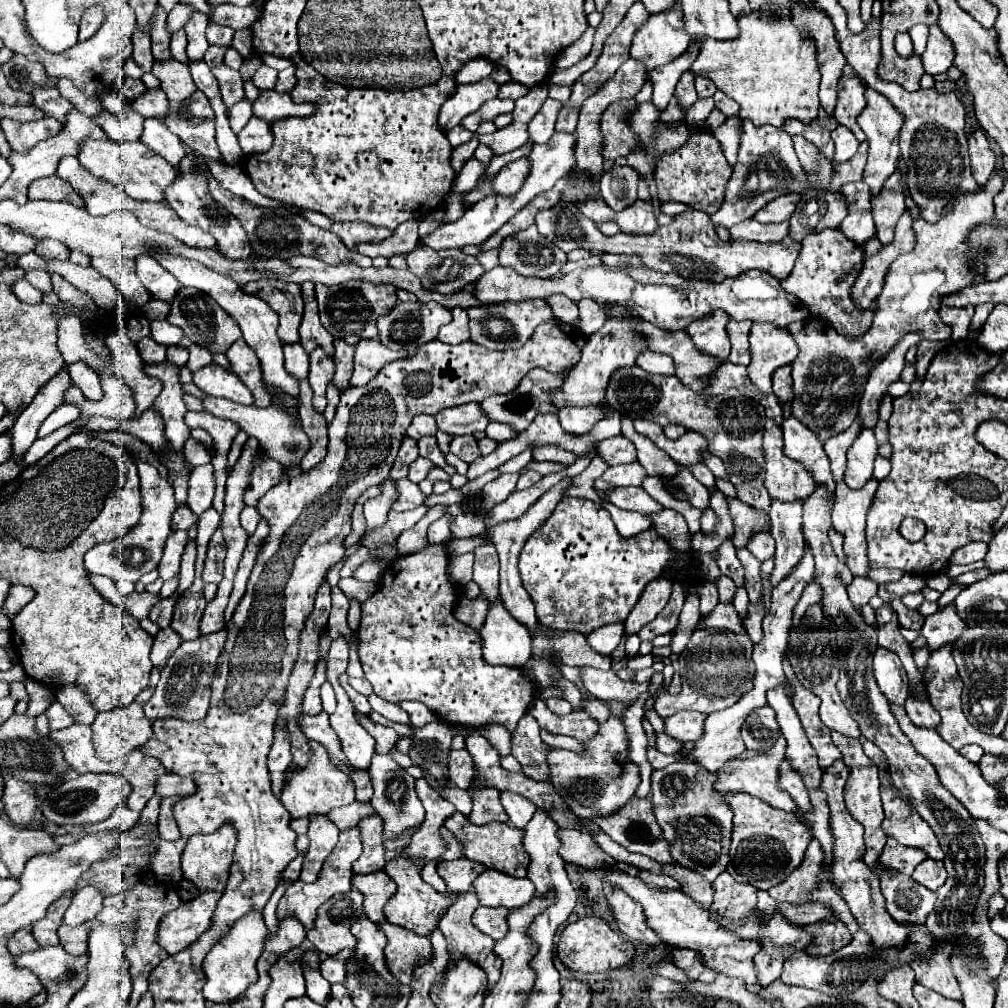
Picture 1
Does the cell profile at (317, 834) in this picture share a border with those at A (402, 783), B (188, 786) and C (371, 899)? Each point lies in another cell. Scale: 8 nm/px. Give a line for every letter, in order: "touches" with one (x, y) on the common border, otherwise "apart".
A: apart
B: apart
C: apart

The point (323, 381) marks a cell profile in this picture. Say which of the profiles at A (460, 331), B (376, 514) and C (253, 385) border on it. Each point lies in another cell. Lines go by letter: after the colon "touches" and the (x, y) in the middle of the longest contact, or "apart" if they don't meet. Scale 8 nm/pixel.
A: apart
B: apart
C: apart

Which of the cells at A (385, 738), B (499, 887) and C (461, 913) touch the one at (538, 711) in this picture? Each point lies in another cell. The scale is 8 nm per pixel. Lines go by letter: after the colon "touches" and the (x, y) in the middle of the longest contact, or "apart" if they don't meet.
A: apart
B: apart
C: apart

